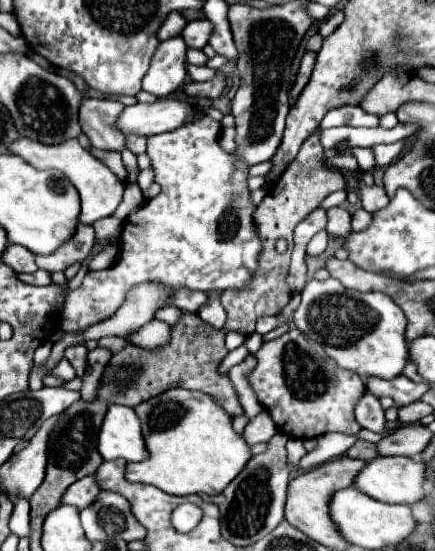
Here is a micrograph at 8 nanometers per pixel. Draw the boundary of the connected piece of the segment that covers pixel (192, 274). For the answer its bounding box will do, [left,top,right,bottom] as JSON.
[59,116,261,332]

